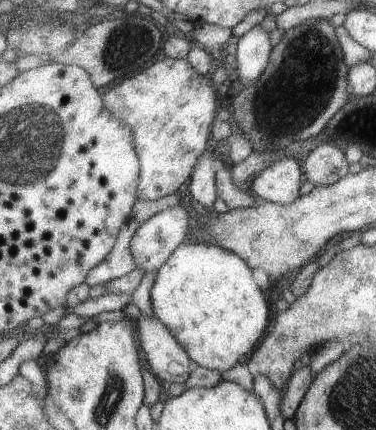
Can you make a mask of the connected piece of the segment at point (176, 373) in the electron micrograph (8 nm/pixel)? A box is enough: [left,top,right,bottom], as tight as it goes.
[133,316,195,383]

